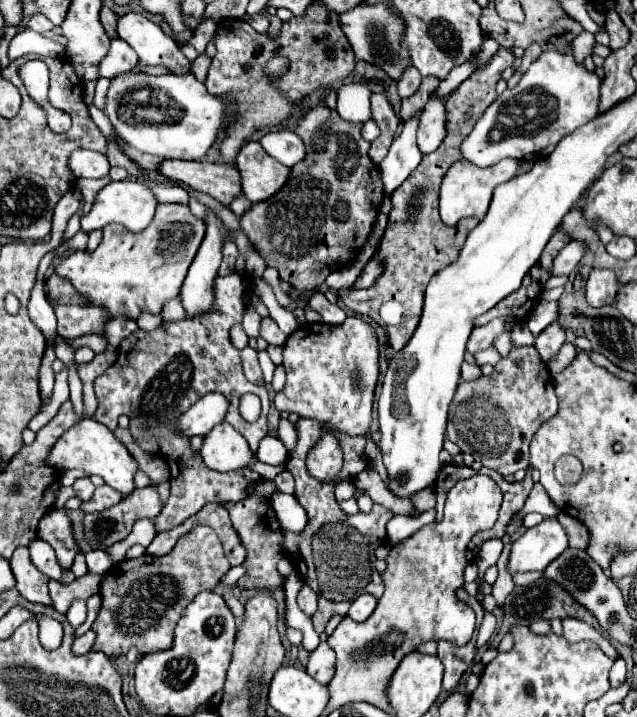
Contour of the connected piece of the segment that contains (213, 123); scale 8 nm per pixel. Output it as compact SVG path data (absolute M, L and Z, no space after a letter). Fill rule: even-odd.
M143 71L139 73L121 73L117 77L111 79L111 85L107 89L107 97L105 97L105 115L109 117L115 133L119 133L133 149L155 155L155 157L163 157L165 159L179 159L186 161L200 161L201 157L209 151L209 147L215 141L215 135L221 127L221 119L223 119L223 103L221 99L213 97L203 83L199 83L191 73L185 73L181 77L173 77L173 75L147 75ZM139 87L151 87L151 89L159 89L165 91L171 99L179 101L179 123L171 123L171 125L127 125L125 121L121 121L117 117L117 109L121 105L121 97L133 89Z

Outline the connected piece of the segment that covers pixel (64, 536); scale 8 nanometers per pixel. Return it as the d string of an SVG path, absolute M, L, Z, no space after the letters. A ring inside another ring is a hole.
M53 509L51 513L45 513L45 517L41 517L39 521L37 537L47 541L55 549L61 569L71 569L73 557L77 555L79 549L75 545L75 539L71 533L71 521L65 515L65 509ZM67 543L69 543L69 549L67 549Z

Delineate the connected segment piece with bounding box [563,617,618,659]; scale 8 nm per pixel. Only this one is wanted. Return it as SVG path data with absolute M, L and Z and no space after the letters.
M573 617L563 619L563 637L565 637L569 643L593 641L593 643L599 645L607 656L613 659L618 658L616 649L607 638L603 637L603 633L599 633L597 629L593 629L593 627L587 625L585 621L579 621L579 619L573 619Z

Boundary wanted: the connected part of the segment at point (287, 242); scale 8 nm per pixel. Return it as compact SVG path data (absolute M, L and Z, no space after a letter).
M317 105L297 125L295 133L305 143L305 159L291 167L287 183L271 195L267 201L253 203L241 215L241 231L249 237L255 251L265 259L267 267L279 271L279 277L301 291L313 291L321 287L325 277L345 267L361 251L383 199L381 175L375 163L369 159L369 143L361 137L361 123L351 123L339 117L337 111Z

